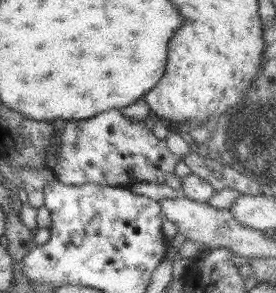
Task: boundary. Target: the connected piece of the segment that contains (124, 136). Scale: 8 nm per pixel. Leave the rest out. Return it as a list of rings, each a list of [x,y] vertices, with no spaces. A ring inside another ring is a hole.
[[[108,109],[80,121],[66,122],[62,131],[58,132],[53,149],[56,165],[49,167],[54,180],[68,186],[96,184],[98,186],[129,187],[133,183],[148,182],[162,184],[167,173],[173,173],[174,165],[183,157],[176,157],[166,149],[164,140],[154,137],[152,131],[142,121],[128,120],[116,109]]]

